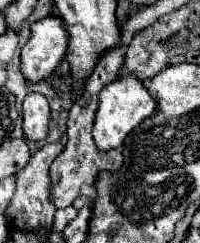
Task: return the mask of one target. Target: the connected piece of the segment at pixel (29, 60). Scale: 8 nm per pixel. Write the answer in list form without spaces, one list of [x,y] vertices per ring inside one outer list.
[[[45,17],[31,25],[31,37],[21,49],[21,73],[27,83],[45,81],[67,51],[67,31],[59,17]]]

